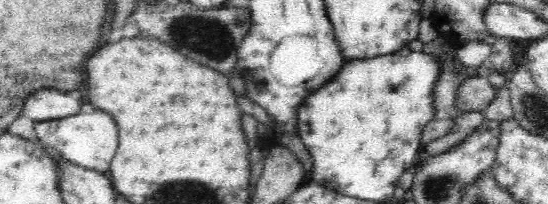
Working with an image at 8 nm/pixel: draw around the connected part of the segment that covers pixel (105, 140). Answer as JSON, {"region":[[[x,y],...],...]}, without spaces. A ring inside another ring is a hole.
{"region":[[[84,107],[80,113],[72,117],[33,122],[33,128],[42,143],[47,143],[49,147],[57,149],[63,160],[103,174],[107,174],[110,169],[109,163],[117,149],[117,127],[109,113],[103,113],[97,109],[87,113]]]}

